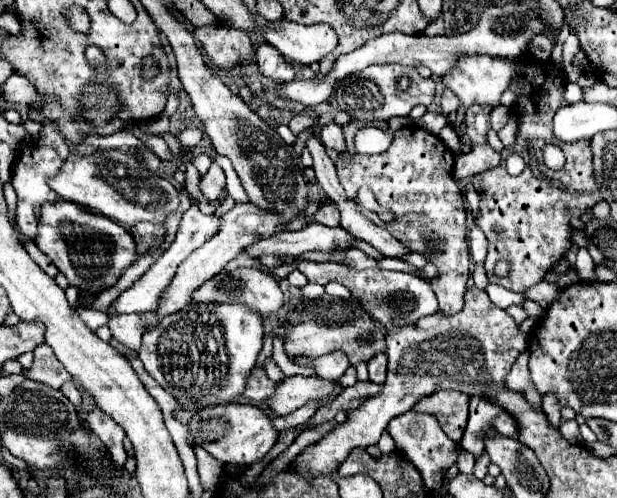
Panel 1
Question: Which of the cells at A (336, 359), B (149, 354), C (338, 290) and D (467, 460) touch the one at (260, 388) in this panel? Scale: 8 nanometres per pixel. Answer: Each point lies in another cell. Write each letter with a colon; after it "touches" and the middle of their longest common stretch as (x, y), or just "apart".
A: apart
B: touches (247, 380)
C: apart
D: apart

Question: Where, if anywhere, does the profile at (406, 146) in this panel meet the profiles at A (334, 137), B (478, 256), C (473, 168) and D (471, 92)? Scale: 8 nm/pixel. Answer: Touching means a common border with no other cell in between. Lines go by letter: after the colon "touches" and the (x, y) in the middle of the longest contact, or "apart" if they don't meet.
A: touches (345, 142)
B: touches (468, 248)
C: touches (453, 166)
D: apart

